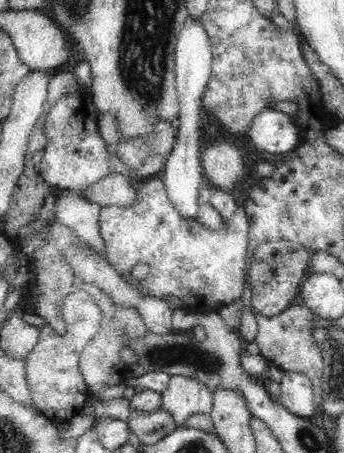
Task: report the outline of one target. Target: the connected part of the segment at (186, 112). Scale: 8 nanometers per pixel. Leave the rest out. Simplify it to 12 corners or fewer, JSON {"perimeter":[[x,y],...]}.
{"perimeter":[[202,20],[176,42],[180,124],[162,170],[182,220],[198,222],[202,96],[212,44]]}

